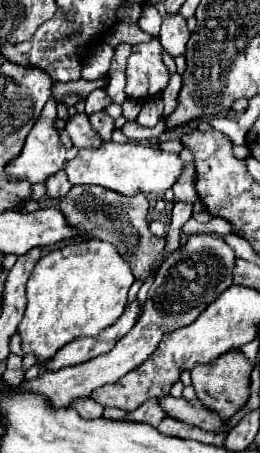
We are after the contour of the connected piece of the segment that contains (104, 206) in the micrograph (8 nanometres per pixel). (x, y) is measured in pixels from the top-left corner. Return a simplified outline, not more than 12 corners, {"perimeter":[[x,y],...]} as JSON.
{"perimeter":[[76,185],[58,203],[80,235],[116,245],[146,281],[168,259],[146,195]]}

